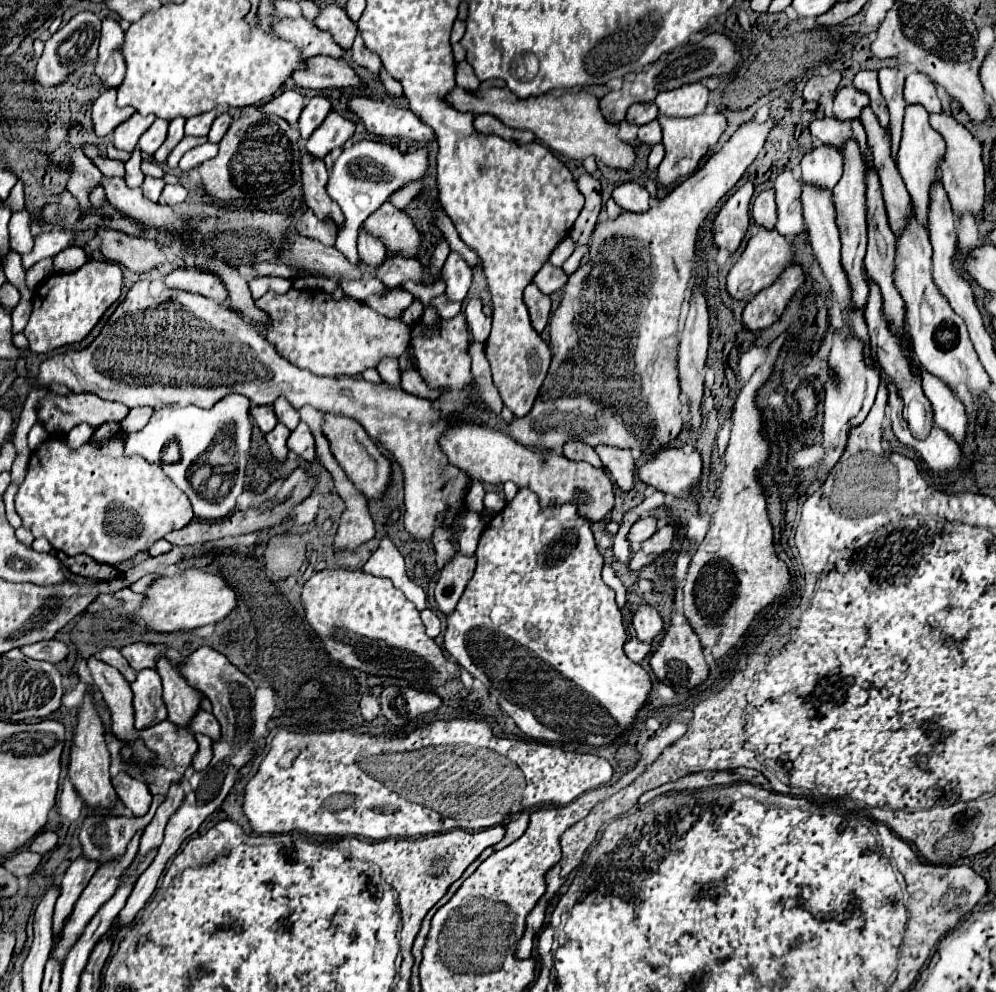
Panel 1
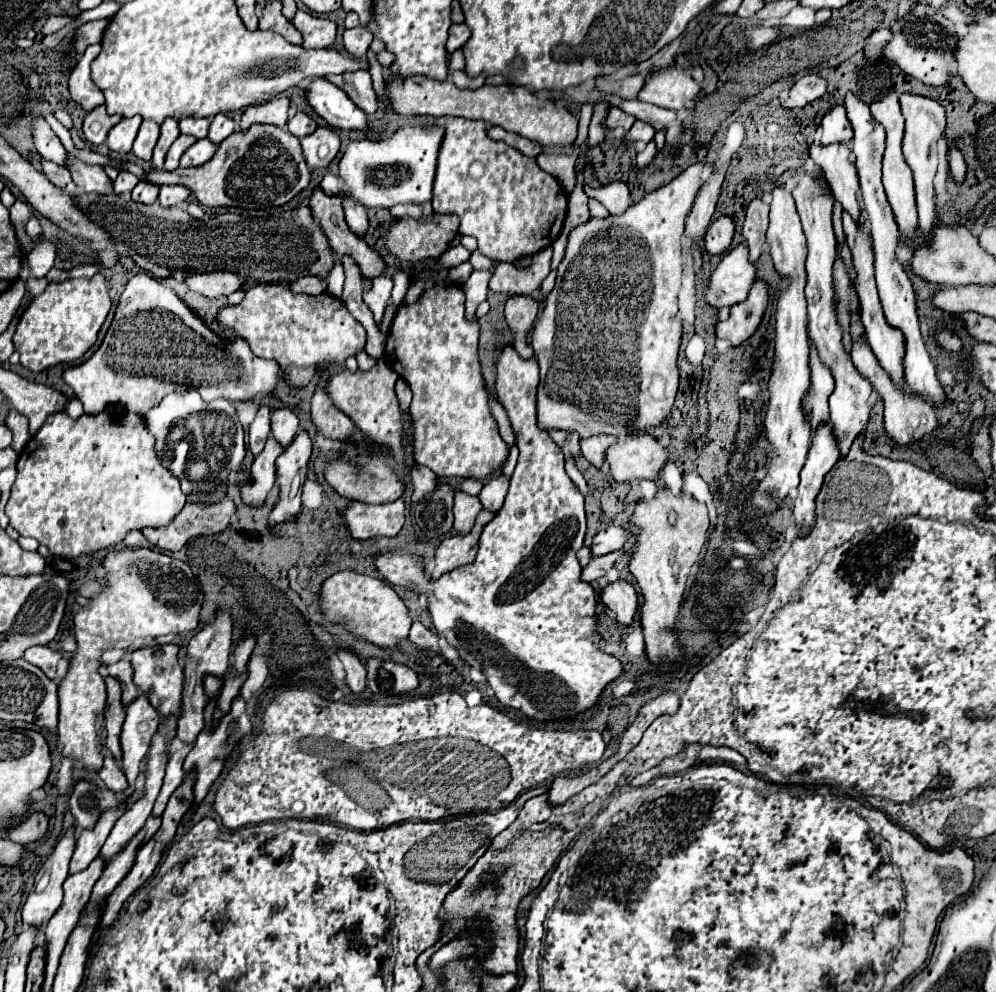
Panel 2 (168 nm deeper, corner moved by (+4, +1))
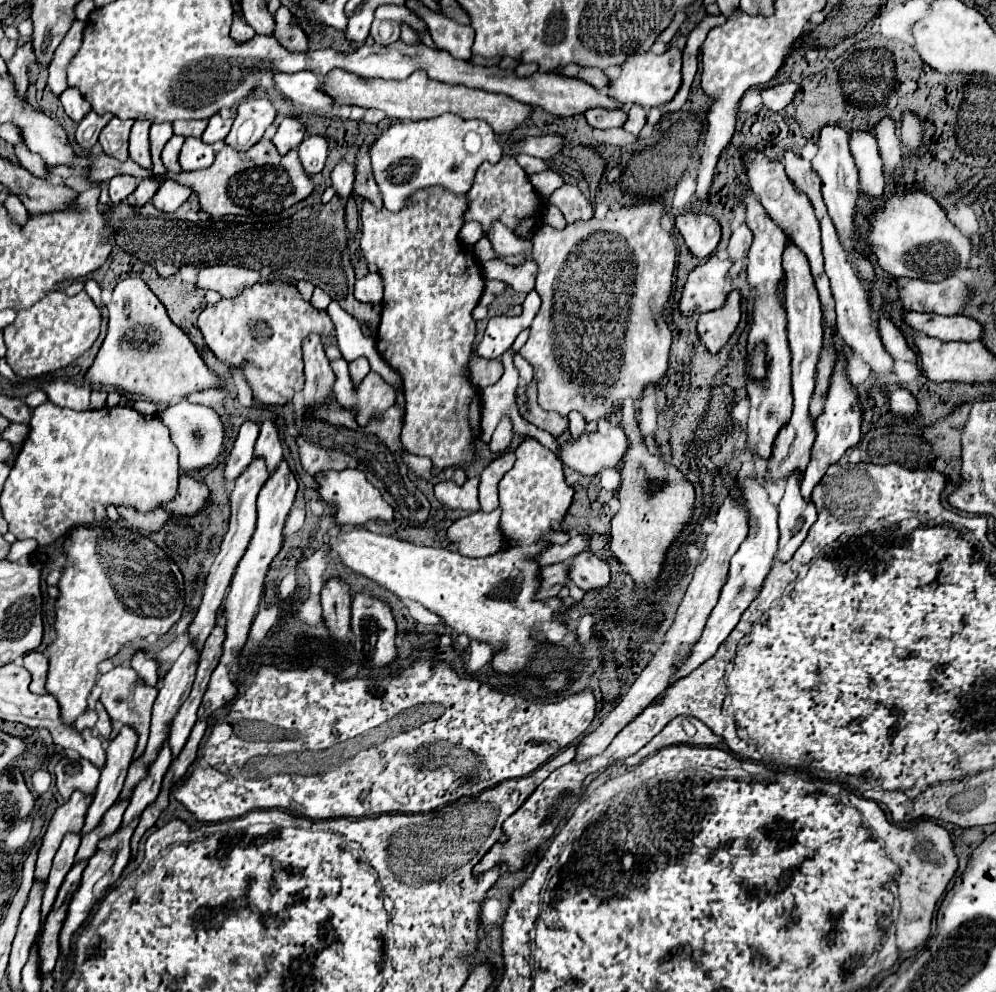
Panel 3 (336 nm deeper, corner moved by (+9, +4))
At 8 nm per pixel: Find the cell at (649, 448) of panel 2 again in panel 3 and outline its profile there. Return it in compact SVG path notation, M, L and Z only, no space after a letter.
M600 418L596 432L562 442L558 458L564 466L584 476L594 476L602 468L618 468L626 448L628 440L624 430L612 426L606 418Z

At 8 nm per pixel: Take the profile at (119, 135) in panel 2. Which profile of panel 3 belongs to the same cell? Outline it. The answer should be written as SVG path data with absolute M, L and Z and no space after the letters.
M112 118L110 124L106 128L102 128L100 146L108 156L118 158L120 162L128 160L128 136L130 136L132 124L134 124L132 120Z

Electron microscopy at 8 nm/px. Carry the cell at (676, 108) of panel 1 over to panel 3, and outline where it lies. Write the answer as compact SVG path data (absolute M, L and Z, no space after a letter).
M670 44L670 48L664 54L646 52L646 54L630 56L622 64L620 76L616 80L610 80L608 96L614 96L622 104L640 104L644 108L662 106L674 98L674 94L682 84L680 66L682 66L682 52L674 44Z

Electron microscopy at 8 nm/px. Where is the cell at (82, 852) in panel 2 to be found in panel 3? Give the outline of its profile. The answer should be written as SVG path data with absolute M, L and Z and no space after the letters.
M122 726L118 738L114 738L106 750L106 766L100 770L100 782L92 800L92 806L86 816L86 824L82 828L82 834L90 832L104 816L104 812L116 802L116 798L122 792L126 770L130 766L134 748L136 748L136 732L128 726Z

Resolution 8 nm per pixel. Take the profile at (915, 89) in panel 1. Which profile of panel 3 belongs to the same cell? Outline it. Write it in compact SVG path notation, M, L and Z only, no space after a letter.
M906 112L902 118L900 132L902 132L902 142L906 150L910 150L916 156L916 152L922 146L922 122L918 120L918 116L912 112Z

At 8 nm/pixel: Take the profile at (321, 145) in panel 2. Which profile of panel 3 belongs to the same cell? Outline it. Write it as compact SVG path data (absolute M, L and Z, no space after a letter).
M308 136L298 146L298 156L300 156L300 162L308 176L318 174L324 168L324 162L328 156L328 144L322 136Z

